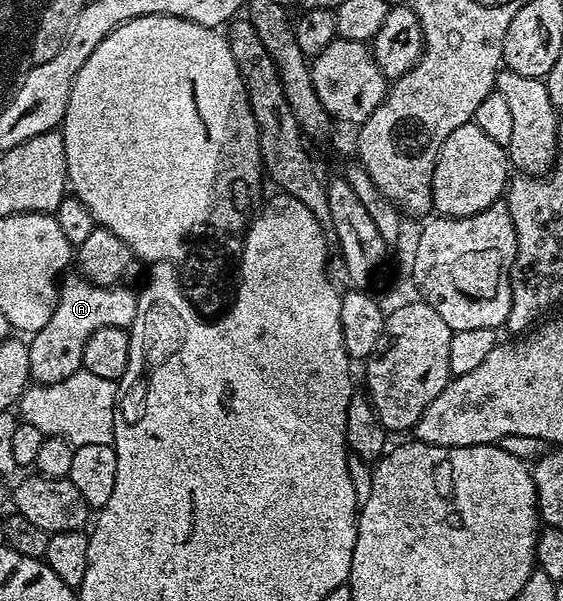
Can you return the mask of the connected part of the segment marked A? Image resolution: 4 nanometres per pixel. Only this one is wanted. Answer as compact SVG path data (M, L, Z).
M66 275L59 285L55 314L47 321L43 330L32 333L28 341L30 377L38 384L54 384L71 374L82 371L81 359L83 346L87 346L87 338L95 334L103 326L130 329L137 313L137 292L129 286L104 288L102 284L94 284L83 275Z

